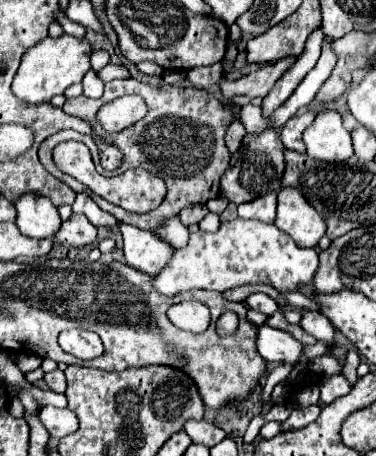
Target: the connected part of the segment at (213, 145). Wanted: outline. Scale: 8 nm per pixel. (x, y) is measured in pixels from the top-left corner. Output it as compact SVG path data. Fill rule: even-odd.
M112 80L106 82L106 90L100 98L88 98L88 96L78 96L72 100L66 100L66 104L62 106L66 114L78 116L82 120L86 120L92 126L92 132L104 140L106 144L114 144L116 148L122 150L124 158L118 169L106 171L100 164L100 156L98 152L98 144L90 134L78 134L78 132L58 132L50 138L46 138L40 148L38 148L38 156L40 162L44 164L44 168L48 172L52 172L56 178L60 178L62 182L66 182L72 190L76 192L88 192L88 186L84 186L82 182L76 182L76 178L72 178L70 174L64 174L62 170L56 168L54 160L52 160L52 150L56 144L60 142L68 142L68 140L78 140L84 142L90 150L92 150L92 158L98 167L98 172L102 175L112 177L113 175L123 174L128 168L144 168L154 176L160 176L166 182L168 194L164 198L164 202L148 212L148 214L134 214L134 212L126 212L116 204L110 204L108 200L100 198L100 196L92 196L92 200L106 210L108 214L112 214L114 218L118 218L120 222L144 228L144 230L156 230L160 228L166 220L170 220L172 216L176 216L184 206L190 204L206 204L210 198L216 198L220 192L220 178L228 168L230 162L230 152L224 144L224 134L228 130L230 120L234 118L232 112L218 102L214 96L210 96L206 90L202 88L184 88L184 86L150 86L150 84L142 84L136 80ZM124 94L140 94L146 104L148 104L148 114L136 122L134 126L118 132L118 134L106 134L100 124L96 122L96 110L118 98Z

